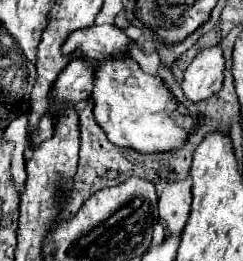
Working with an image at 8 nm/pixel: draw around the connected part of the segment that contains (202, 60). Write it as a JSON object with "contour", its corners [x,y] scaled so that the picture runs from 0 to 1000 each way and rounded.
{"contour":[[[905,176],[831,192],[757,276],[749,307],[757,368],[798,398],[881,368],[922,314],[914,268],[922,268],[922,215]]]}

